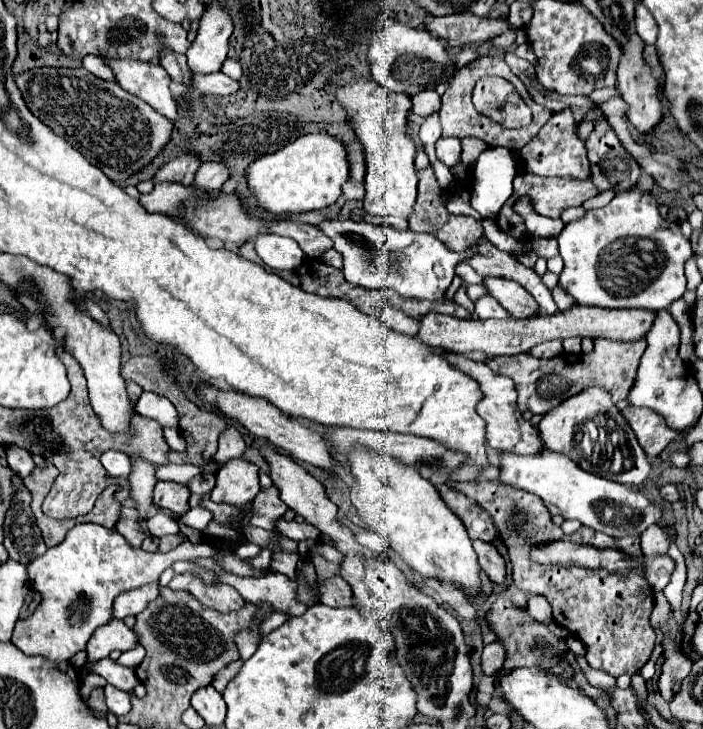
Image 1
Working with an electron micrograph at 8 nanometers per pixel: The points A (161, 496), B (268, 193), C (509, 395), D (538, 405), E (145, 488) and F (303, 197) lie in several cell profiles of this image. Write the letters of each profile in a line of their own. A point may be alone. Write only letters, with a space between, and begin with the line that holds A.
A
B F
C
D
E

